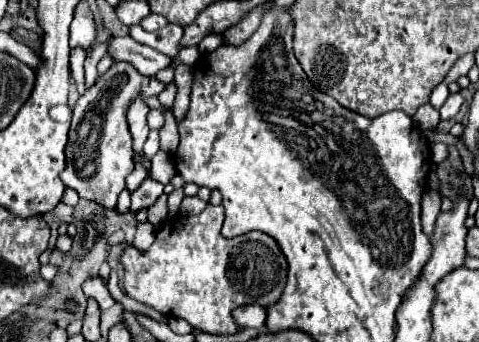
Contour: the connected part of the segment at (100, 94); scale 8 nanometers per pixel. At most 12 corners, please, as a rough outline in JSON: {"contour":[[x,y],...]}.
{"contour":[[115,62],[77,100],[61,180],[115,208],[133,170],[127,108],[165,84]]}

